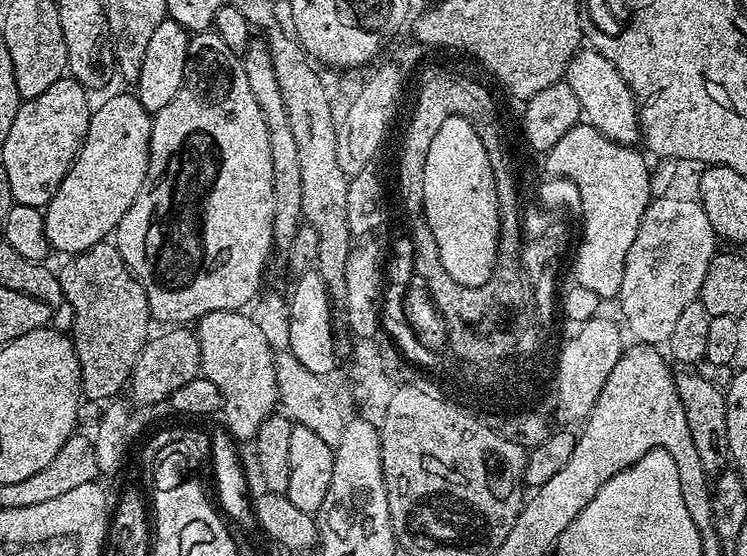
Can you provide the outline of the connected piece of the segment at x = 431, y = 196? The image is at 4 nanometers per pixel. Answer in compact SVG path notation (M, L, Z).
M468 116L447 118L439 127L438 134L434 135L430 150L426 153L424 213L430 226L430 234L434 234L442 266L446 266L446 274L450 274L450 278L454 278L454 282L462 286L477 288L485 284L496 269L500 208L496 204L492 157L486 150L483 135L470 121Z

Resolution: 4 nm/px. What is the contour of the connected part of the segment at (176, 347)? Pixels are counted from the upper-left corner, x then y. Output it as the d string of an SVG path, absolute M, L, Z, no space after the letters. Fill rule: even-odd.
M172 326L161 336L153 335L138 354L138 362L132 371L130 381L131 399L137 405L160 404L167 401L178 390L178 386L186 386L186 382L197 379L200 370L200 340L195 331L188 326Z

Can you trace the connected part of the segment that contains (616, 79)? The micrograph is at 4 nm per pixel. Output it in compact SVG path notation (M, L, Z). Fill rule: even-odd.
M581 50L568 63L566 83L574 90L583 119L593 124L606 138L619 144L635 145L641 139L640 114L636 95L626 86L626 78L618 74L614 62L595 50Z

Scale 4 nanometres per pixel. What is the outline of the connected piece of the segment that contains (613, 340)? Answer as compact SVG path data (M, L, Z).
M593 318L579 325L576 333L569 338L568 345L560 352L560 365L556 368L556 416L564 423L561 425L572 426L568 424L587 417L598 394L602 394L602 386L606 386L606 378L610 378L610 370L614 370L625 350L626 341L620 337L621 325L600 319Z

